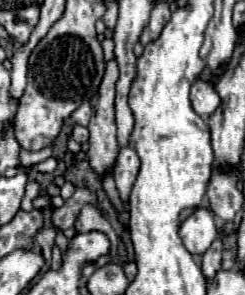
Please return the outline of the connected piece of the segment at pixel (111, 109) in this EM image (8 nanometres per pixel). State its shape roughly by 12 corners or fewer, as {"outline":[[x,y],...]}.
{"outline":[[117,60],[91,98],[89,164],[99,176],[117,160]]}

